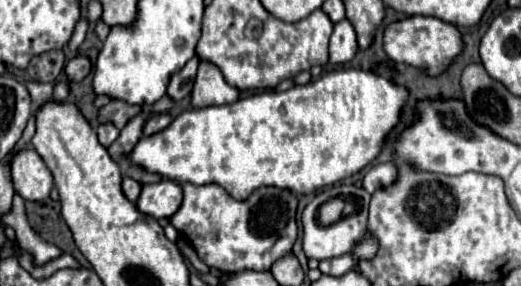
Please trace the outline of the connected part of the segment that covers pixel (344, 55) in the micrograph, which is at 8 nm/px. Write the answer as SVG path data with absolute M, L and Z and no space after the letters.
M343 19L335 25L329 41L329 63L331 65L347 63L355 57L355 53L357 53L357 37L353 25L347 19Z

